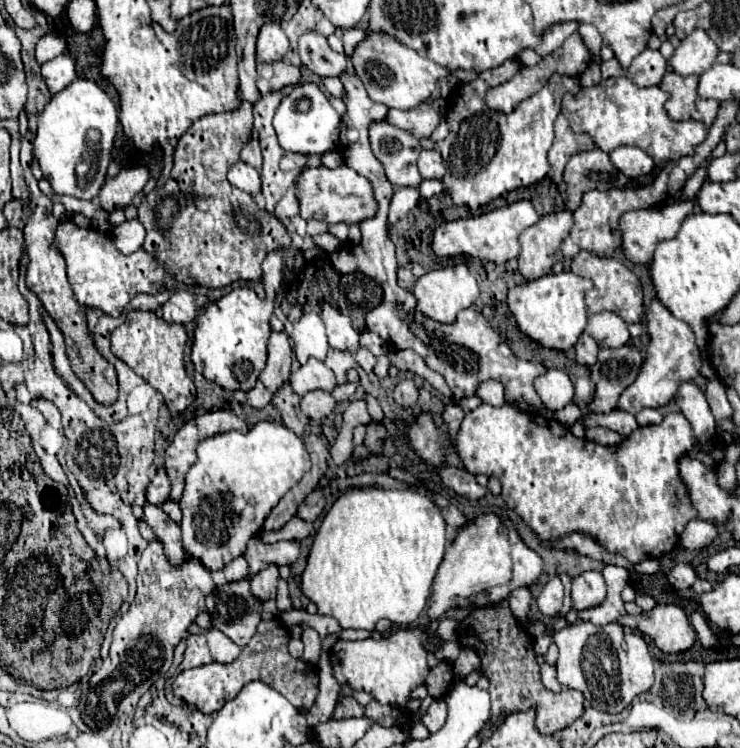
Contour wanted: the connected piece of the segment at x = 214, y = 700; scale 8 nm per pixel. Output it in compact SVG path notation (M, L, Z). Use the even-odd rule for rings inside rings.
M276 619L260 621L256 635L242 649L236 661L232 661L230 665L210 663L198 669L182 671L174 679L174 695L184 699L186 703L196 705L198 711L202 713L216 713L218 709L222 709L226 701L234 699L246 683L258 679L270 685L272 689L276 689L280 695L284 695L296 709L308 711L318 695L318 669L314 667L314 673L310 673L310 665L306 661L290 657L288 639L290 639L290 633L280 621Z

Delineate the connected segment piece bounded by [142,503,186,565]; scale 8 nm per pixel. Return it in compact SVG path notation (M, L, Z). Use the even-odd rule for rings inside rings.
M146 503L144 505L144 517L146 525L152 527L154 535L158 537L158 541L164 545L164 551L166 551L166 557L178 565L186 559L186 551L182 547L182 541L180 541L180 527L156 505L150 505Z

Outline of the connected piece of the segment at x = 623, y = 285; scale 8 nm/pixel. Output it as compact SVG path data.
M582 251L572 259L572 271L580 277L592 279L594 287L586 293L586 307L590 313L600 311L614 311L618 313L626 323L636 323L642 319L644 303L642 303L642 287L634 271L630 271L624 263L608 257L598 257L594 253Z

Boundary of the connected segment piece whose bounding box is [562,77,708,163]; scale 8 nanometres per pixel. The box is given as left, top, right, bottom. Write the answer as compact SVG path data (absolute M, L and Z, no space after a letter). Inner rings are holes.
M616 77L604 79L594 87L584 87L576 95L566 93L562 99L562 113L576 133L592 135L596 145L606 153L620 145L632 145L646 151L656 163L666 163L684 155L692 155L694 149L708 137L708 127L700 121L672 121L664 109L668 99L670 93L662 91L660 87L642 89L628 77ZM664 147L670 157L660 157L666 155Z

